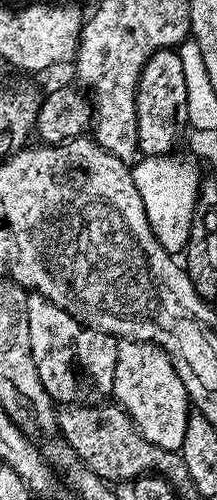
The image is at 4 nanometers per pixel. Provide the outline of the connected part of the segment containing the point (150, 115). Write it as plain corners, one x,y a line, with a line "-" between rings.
168,49
153,53
141,69
139,84
135,90
135,116
139,151
144,156
169,155
176,150
175,142
188,126
187,102
185,101
185,72
181,70
178,50

